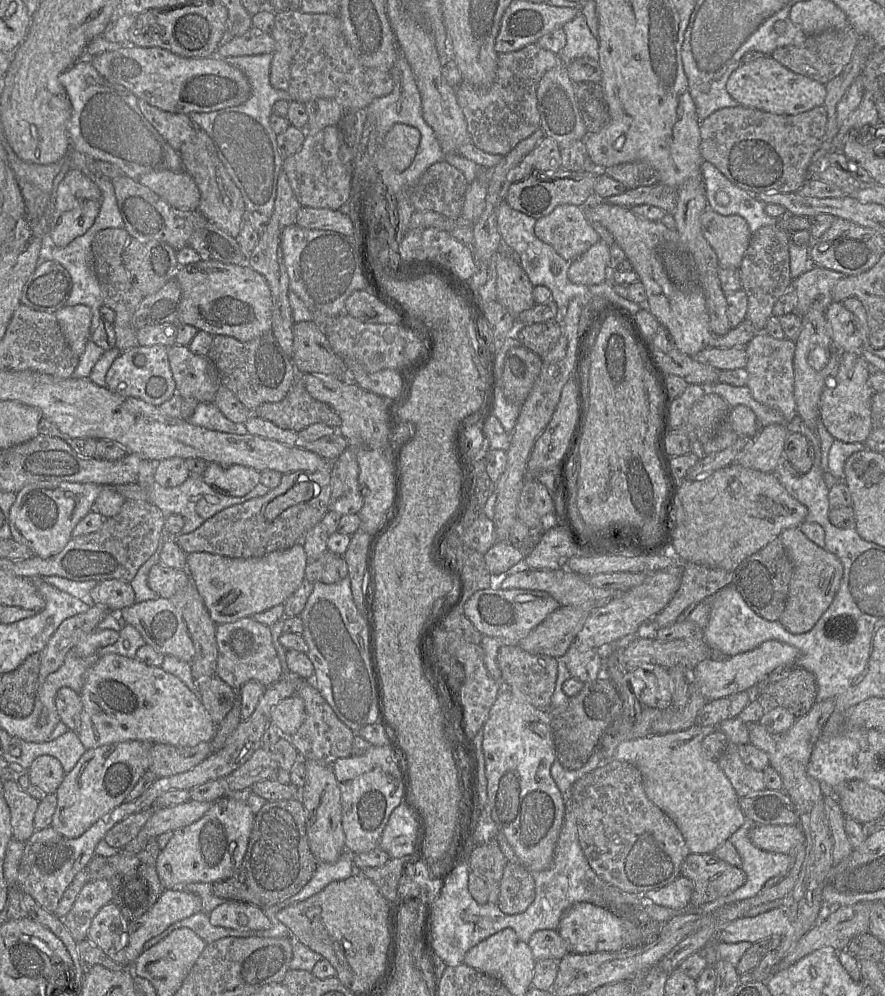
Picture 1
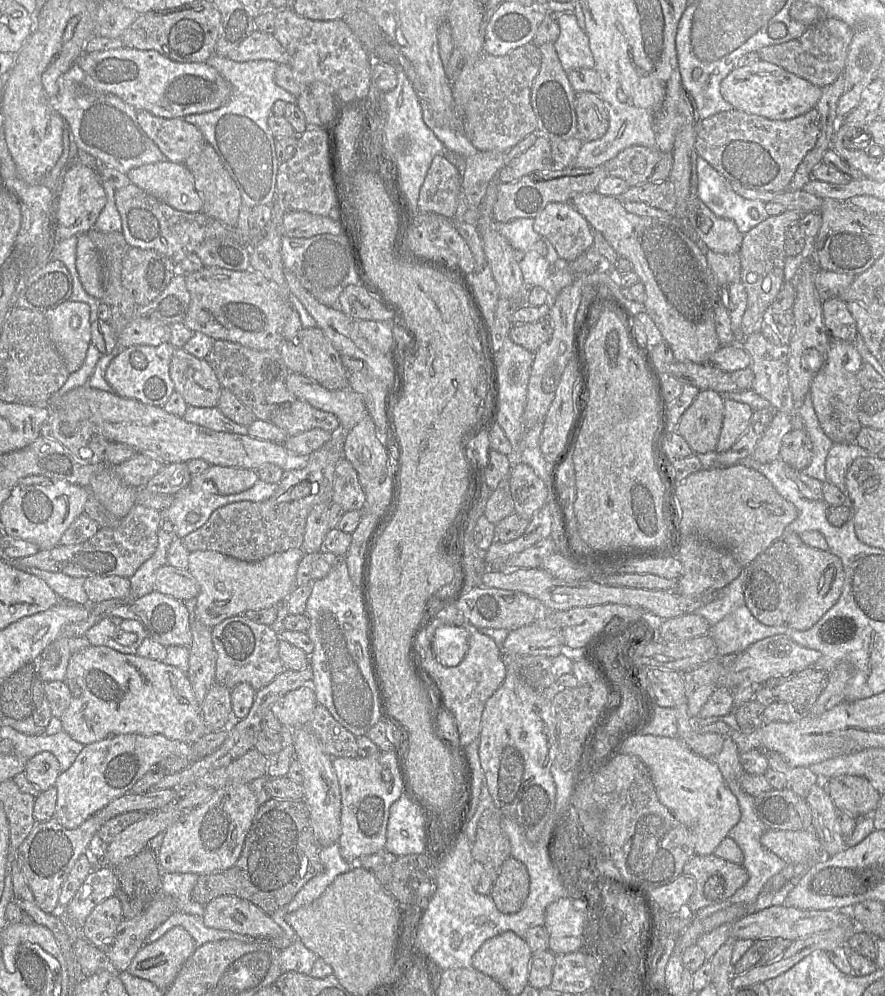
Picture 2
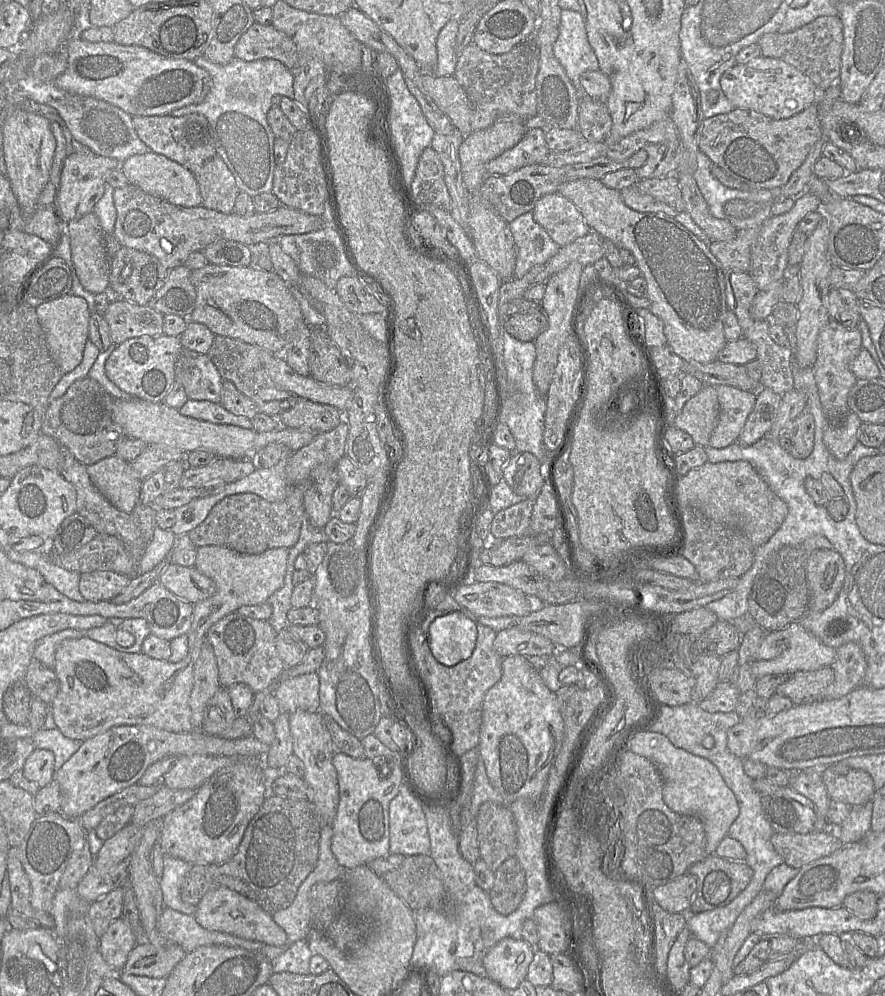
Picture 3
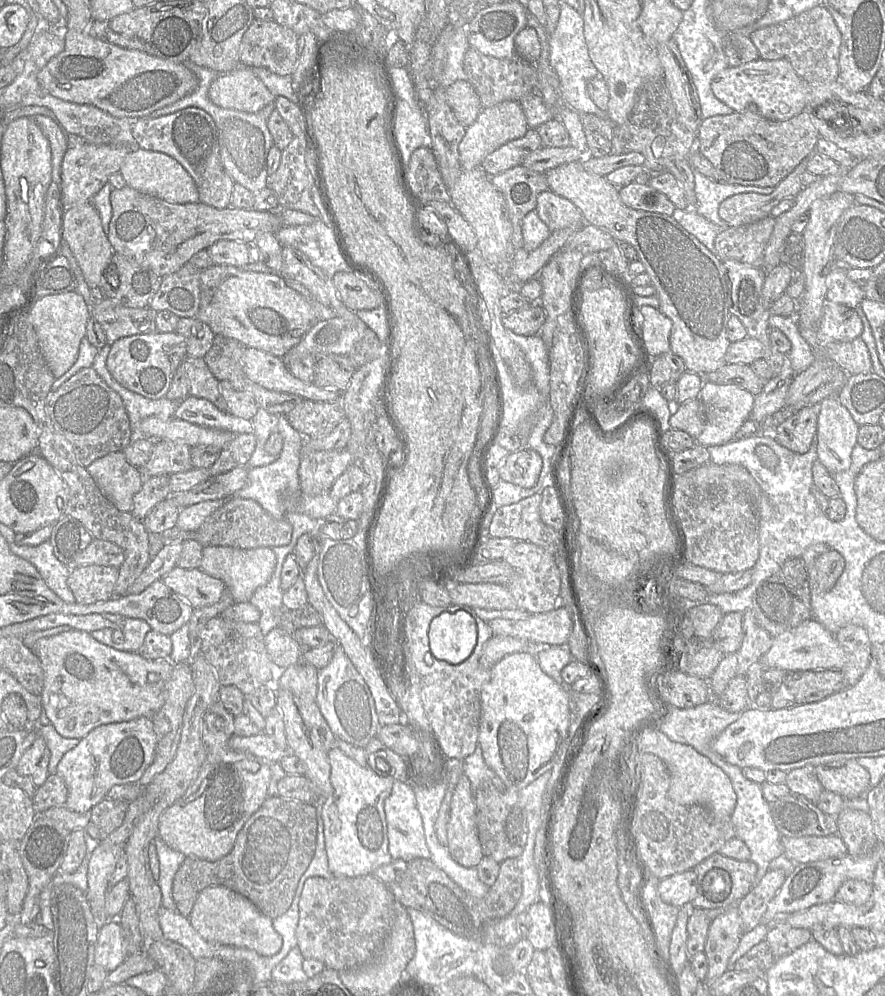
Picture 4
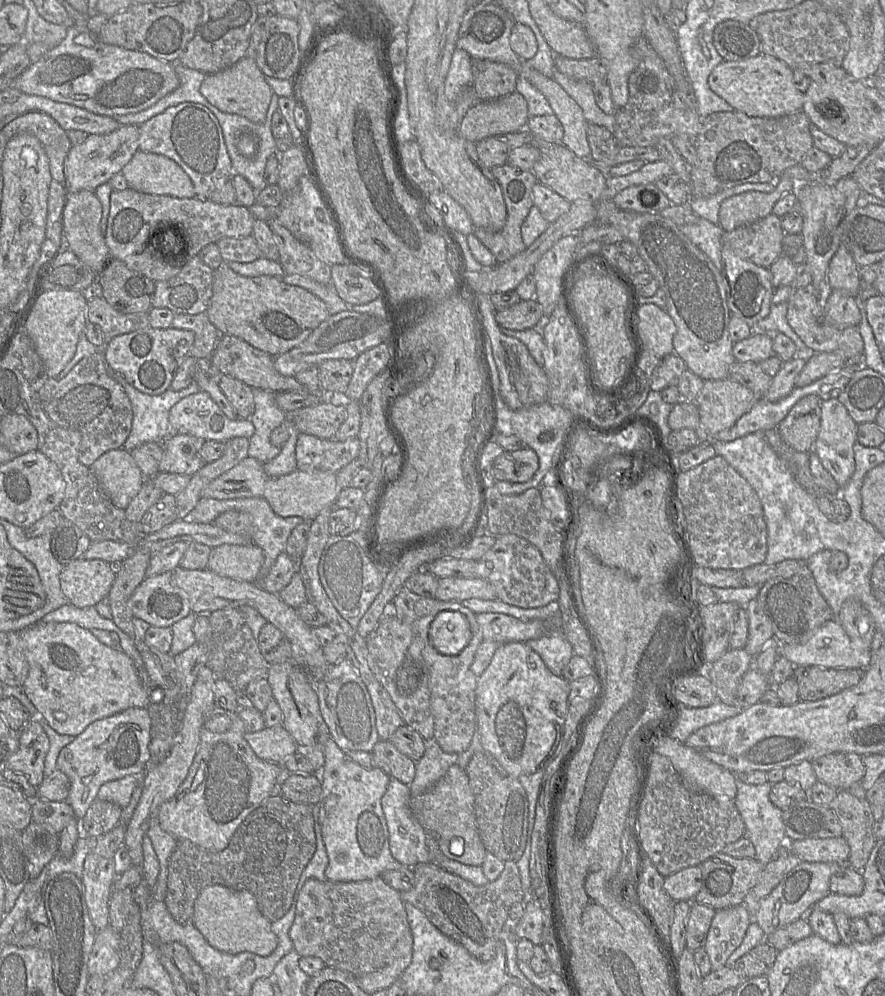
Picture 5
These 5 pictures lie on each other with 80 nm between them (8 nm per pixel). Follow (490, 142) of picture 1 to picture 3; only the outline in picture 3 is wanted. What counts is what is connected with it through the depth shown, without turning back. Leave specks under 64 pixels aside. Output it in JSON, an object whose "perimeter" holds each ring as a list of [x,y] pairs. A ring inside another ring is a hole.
{"perimeter":[[[523,41],[505,54],[490,54],[475,44],[464,48],[457,59],[454,78],[466,92],[472,107],[472,131],[490,127],[502,114],[515,114],[525,120],[537,114],[535,83],[539,51],[535,43]]]}

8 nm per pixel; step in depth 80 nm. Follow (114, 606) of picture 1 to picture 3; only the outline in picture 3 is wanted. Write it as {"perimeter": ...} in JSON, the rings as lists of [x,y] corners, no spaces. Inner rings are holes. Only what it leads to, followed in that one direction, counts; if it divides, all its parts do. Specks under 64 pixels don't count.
{"perimeter":[[[113,571],[82,573],[79,578],[79,591],[85,601],[110,601],[130,583],[130,578]]]}

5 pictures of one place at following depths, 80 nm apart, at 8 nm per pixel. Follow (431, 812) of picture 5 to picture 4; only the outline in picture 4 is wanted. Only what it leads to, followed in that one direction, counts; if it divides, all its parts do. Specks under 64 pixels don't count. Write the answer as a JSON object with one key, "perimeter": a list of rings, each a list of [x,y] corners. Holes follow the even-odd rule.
{"perimeter":[[[464,773],[453,792],[447,823],[447,838],[450,855],[458,864],[471,868],[476,867],[483,859],[473,792],[471,783]]]}

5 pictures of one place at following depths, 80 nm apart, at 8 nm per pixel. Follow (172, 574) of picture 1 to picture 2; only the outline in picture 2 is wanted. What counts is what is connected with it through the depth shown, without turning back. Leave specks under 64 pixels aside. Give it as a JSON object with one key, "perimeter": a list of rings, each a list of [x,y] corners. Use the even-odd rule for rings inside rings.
{"perimeter":[[[164,565],[156,572],[154,589],[180,601],[195,601],[200,587],[188,568]]]}

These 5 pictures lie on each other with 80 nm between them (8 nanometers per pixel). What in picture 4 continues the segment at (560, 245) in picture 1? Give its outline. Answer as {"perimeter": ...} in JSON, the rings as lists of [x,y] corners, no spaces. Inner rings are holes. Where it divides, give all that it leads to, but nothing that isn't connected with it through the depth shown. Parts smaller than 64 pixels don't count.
{"perimeter":[[[549,189],[541,192],[537,197],[535,211],[550,232],[568,227],[581,228],[586,225],[581,212],[571,201]]]}

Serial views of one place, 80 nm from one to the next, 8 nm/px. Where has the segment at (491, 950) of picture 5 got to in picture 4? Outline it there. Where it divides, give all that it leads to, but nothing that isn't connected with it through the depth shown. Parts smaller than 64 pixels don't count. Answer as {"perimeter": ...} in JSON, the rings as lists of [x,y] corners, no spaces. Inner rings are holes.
{"perimeter":[[[415,858],[407,862],[401,878],[388,887],[403,906],[423,912],[458,936],[470,938],[478,937],[486,924],[504,918],[514,909],[522,894],[522,878],[517,859],[508,858],[500,863],[498,877],[487,894],[477,898],[462,889],[431,859]]]}

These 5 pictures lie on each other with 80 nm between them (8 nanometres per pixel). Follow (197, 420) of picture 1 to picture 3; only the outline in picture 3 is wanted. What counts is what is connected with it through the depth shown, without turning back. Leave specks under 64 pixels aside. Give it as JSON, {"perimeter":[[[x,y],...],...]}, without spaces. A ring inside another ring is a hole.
{"perimeter":[[[188,399],[178,410],[182,416],[218,425],[231,425],[252,430],[252,422],[243,416],[236,416],[221,406],[210,401]]]}

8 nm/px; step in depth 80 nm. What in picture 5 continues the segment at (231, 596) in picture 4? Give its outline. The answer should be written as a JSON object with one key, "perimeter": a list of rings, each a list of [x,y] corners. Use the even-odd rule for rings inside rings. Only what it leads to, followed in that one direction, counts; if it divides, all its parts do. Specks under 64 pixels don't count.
{"perimeter":[[[220,545],[211,549],[207,569],[234,580],[255,583],[264,562],[263,550],[256,545]]]}

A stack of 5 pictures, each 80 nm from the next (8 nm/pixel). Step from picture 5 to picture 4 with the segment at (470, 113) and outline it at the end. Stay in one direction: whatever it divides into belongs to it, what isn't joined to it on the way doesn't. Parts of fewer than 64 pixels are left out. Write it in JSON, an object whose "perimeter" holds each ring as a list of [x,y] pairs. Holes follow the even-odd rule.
{"perimeter":[[[504,101],[484,108],[475,122],[465,128],[465,134],[458,146],[459,161],[463,170],[480,167],[484,158],[503,144],[522,137],[528,129],[525,114],[519,101]]]}

